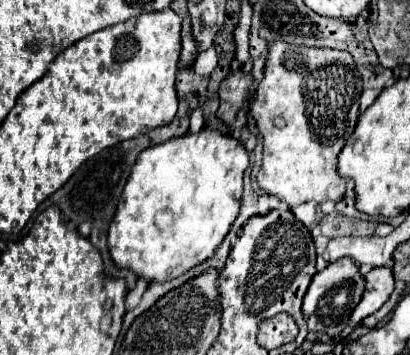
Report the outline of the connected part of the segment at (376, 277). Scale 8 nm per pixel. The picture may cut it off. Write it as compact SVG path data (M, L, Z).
M391 266L373 268L369 274L365 274L365 280L367 280L365 294L363 294L361 302L355 306L355 310L351 314L351 324L341 332L341 338L347 338L351 334L351 330L355 326L359 326L359 322L365 316L377 312L387 302L387 298L393 292L393 268Z

